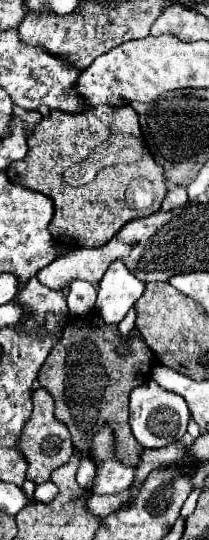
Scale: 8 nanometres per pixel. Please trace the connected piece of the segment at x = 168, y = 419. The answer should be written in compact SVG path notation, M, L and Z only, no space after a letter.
M153 380L149 384L141 384L131 392L131 404L129 404L129 424L131 430L137 438L137 442L143 448L163 448L167 444L173 444L181 440L187 432L187 422L189 422L189 410L185 400L175 394L167 392L161 386L157 386Z

